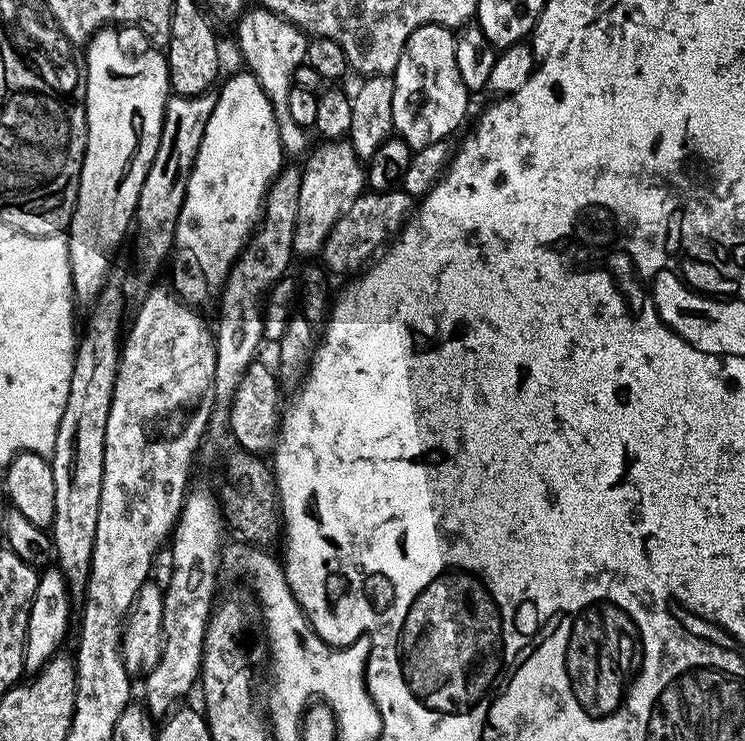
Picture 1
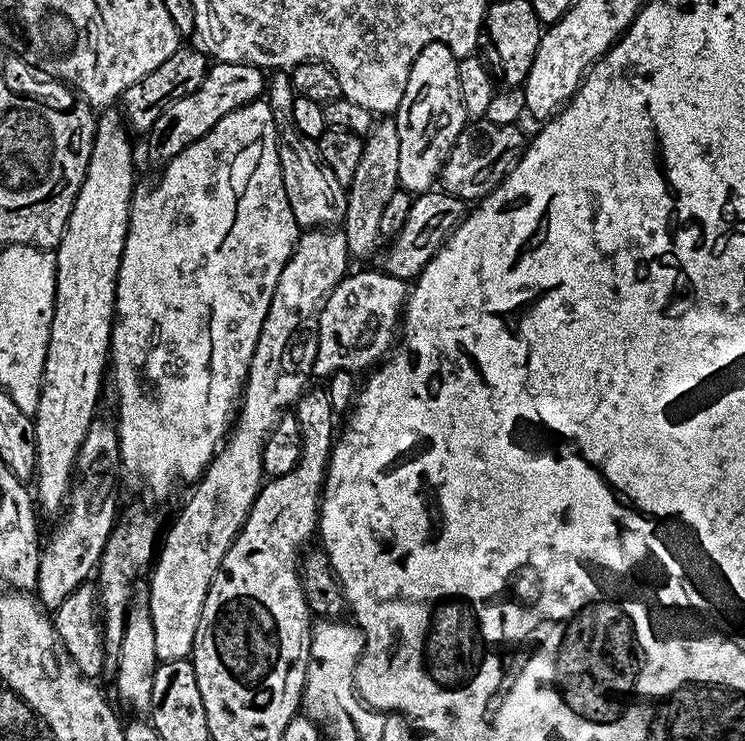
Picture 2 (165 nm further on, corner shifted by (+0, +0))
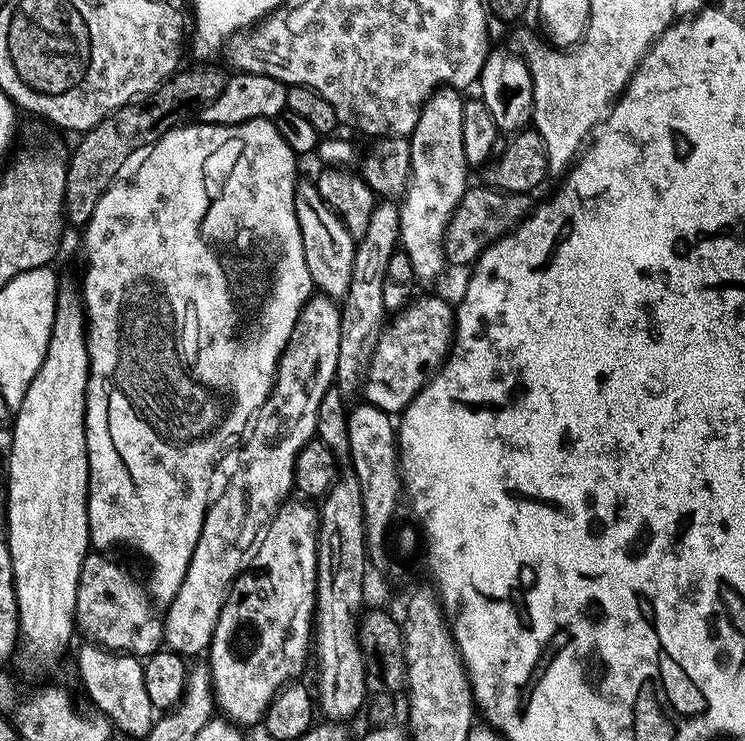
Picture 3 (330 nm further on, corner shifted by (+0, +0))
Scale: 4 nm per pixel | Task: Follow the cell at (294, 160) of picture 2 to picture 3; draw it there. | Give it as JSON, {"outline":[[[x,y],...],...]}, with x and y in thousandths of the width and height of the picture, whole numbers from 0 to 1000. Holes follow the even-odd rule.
{"outline":[[[404,242],[399,247],[395,275],[400,305],[405,310],[405,343],[411,343],[411,364],[416,364],[423,393],[436,399],[460,402],[470,386],[479,325],[467,314],[454,289],[448,289],[448,283],[438,278],[432,262],[427,262],[417,242]]]}

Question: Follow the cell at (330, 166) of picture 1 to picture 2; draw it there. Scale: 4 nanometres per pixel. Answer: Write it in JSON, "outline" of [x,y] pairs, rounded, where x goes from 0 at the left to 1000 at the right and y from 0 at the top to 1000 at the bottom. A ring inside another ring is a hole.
{"outline":[[[431,305],[404,312],[384,359],[379,359],[379,370],[373,370],[373,386],[368,391],[357,435],[352,435],[341,478],[336,483],[333,510],[328,516],[325,533],[319,541],[319,560],[314,567],[314,579],[275,632],[272,642],[262,649],[259,659],[263,660],[259,661],[258,671],[248,677],[247,687],[238,694],[236,703],[227,713],[224,709],[212,740],[212,749],[207,756],[207,765],[203,768],[204,784],[199,788],[196,808],[201,823],[201,839],[207,842],[207,877],[211,892],[251,891],[258,884],[260,856],[266,850],[266,834],[271,829],[271,812],[277,812],[277,802],[282,796],[282,785],[289,780],[303,742],[309,742],[314,726],[322,719],[322,711],[330,704],[341,672],[349,665],[352,649],[356,646],[352,618],[354,596],[364,587],[377,561],[396,547],[404,529],[411,524],[405,509],[387,507],[385,499],[381,498],[381,479],[387,475],[387,463],[391,462],[392,452],[417,426],[420,430],[428,422],[435,406],[446,395],[446,387],[467,371],[470,366],[467,355],[470,347],[462,312],[451,305]]]}

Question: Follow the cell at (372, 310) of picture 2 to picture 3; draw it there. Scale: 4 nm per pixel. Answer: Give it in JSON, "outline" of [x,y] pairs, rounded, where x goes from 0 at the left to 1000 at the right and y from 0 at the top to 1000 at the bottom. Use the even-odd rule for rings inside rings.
{"outline":[[[564,397],[528,426],[532,428],[528,432],[525,428],[511,441],[505,456],[505,470],[494,493],[486,534],[493,544],[507,548],[507,553],[536,559],[574,520],[601,484],[609,463],[612,422],[608,412],[601,412],[593,401]]]}

